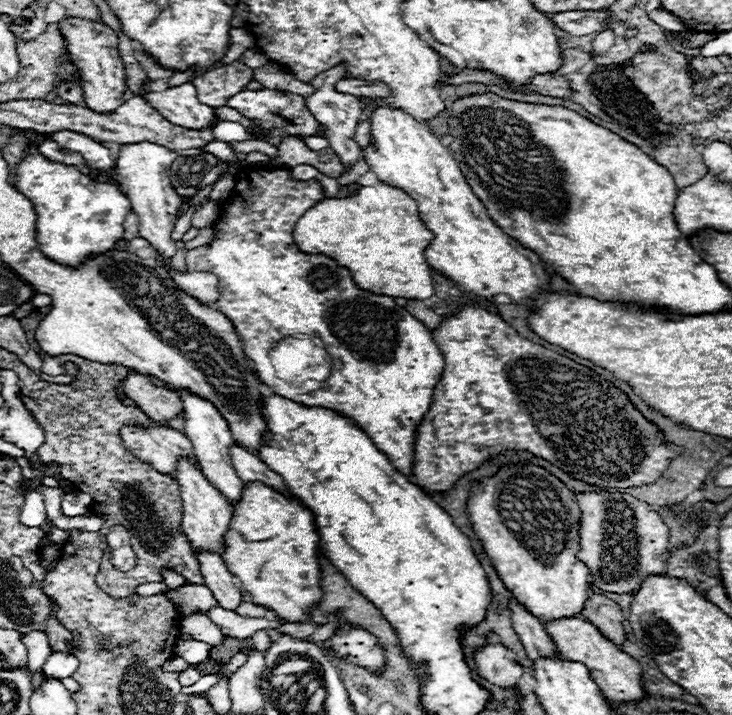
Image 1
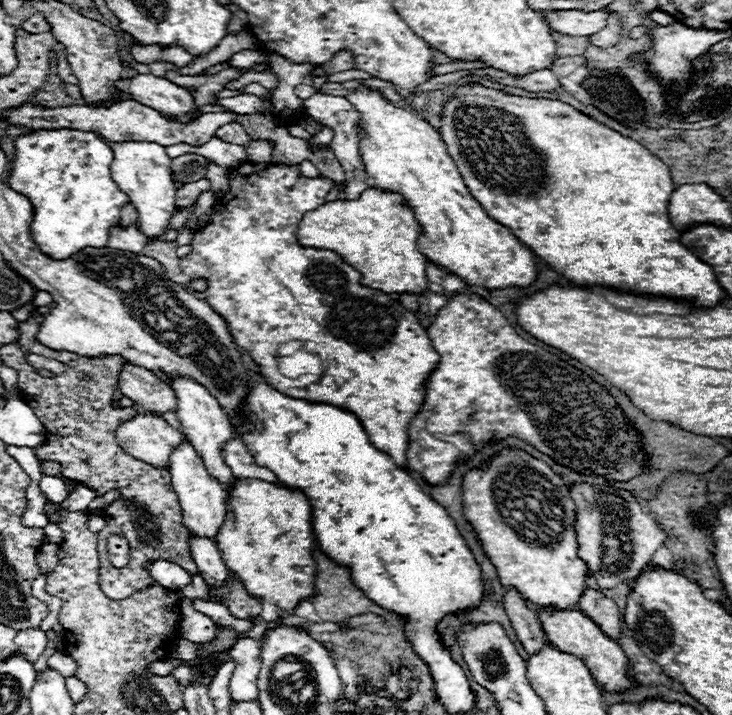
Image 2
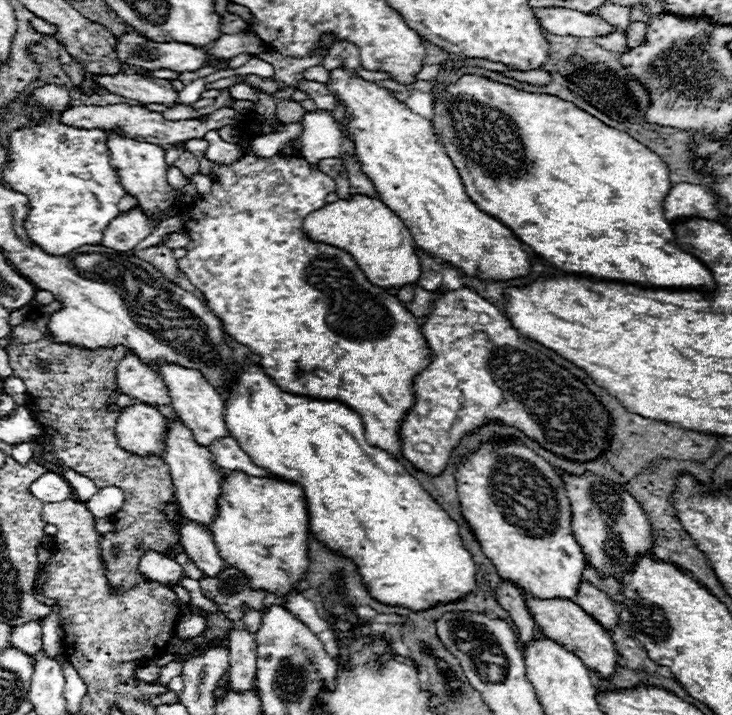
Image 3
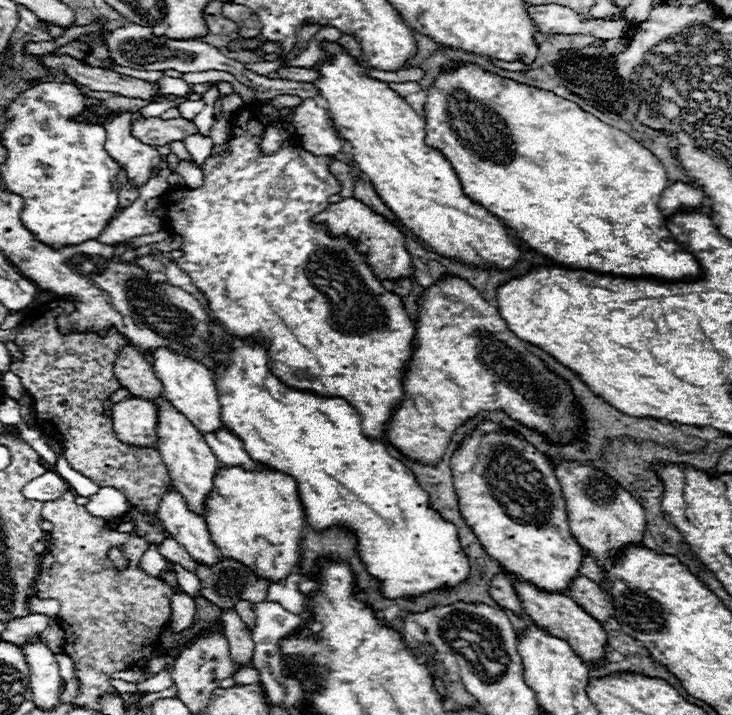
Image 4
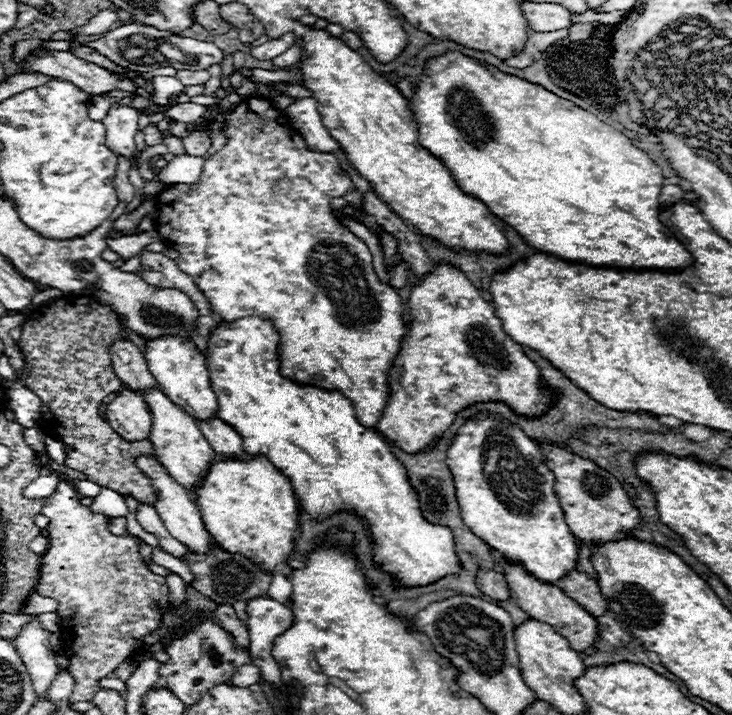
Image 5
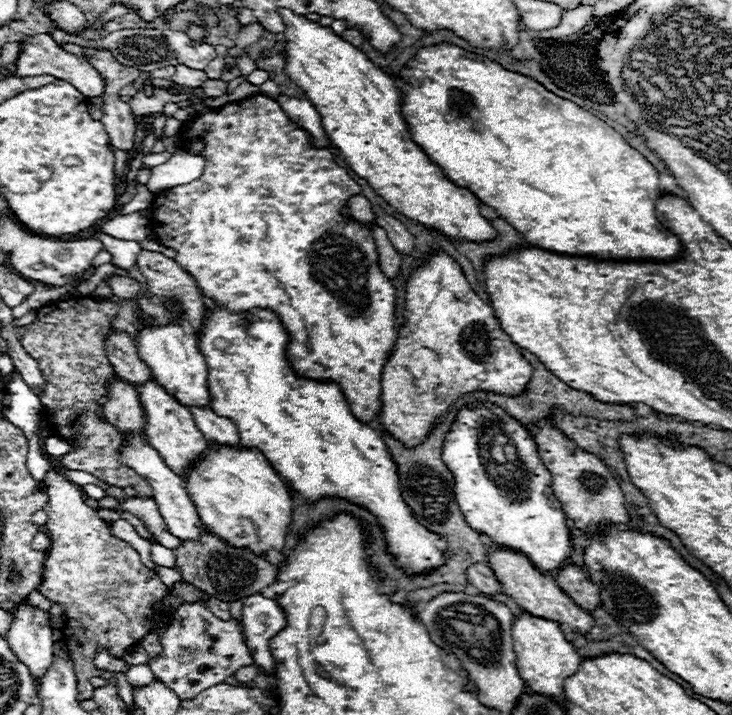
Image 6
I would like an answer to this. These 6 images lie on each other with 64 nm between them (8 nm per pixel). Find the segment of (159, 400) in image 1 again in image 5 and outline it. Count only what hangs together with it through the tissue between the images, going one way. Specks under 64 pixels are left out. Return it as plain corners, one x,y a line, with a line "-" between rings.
118,340
112,348
112,368
114,374
124,382
126,388
134,392
146,392
150,388
158,388
152,372
148,370
144,354
128,340

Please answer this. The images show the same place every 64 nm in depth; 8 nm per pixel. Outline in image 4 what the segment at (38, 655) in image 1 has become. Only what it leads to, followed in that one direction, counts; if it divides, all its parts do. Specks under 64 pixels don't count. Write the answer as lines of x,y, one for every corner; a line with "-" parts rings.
32,614
26,618
16,618
6,624
6,630
2,632
2,640
10,640
12,644
18,644
20,648
34,642
34,636
40,636
40,632
48,626
50,616
46,614

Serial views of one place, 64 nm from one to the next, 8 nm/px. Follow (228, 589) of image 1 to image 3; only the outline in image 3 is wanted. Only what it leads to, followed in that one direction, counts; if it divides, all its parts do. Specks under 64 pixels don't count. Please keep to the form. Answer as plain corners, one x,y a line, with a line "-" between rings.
182,518
180,542
182,542
184,552
194,560
194,564
206,576
218,576
218,572
226,566
226,562
218,554
218,548
214,544
210,532
202,526
188,522
186,518

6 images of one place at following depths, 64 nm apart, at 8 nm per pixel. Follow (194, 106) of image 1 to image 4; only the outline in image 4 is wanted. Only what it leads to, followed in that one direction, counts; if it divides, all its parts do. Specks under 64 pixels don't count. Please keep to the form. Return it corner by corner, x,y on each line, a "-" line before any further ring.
48,56
44,58
46,66
50,68
62,68
74,82
88,90
98,90
98,92
112,92
120,94
126,98
142,98
142,100
152,100
160,86
156,82
146,82
138,80
132,76
118,74
114,70
104,70
104,68
92,68
80,60
72,60
68,56

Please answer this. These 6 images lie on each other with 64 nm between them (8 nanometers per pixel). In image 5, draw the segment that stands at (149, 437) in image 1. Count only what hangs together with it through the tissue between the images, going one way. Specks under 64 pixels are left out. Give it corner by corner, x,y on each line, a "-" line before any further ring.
120,390
120,396
106,406
106,420
126,442
148,440
152,430
152,412
140,392

